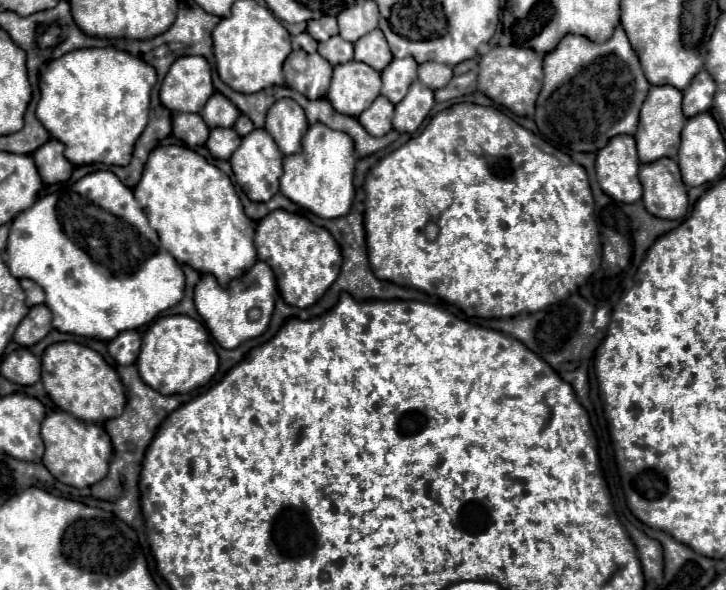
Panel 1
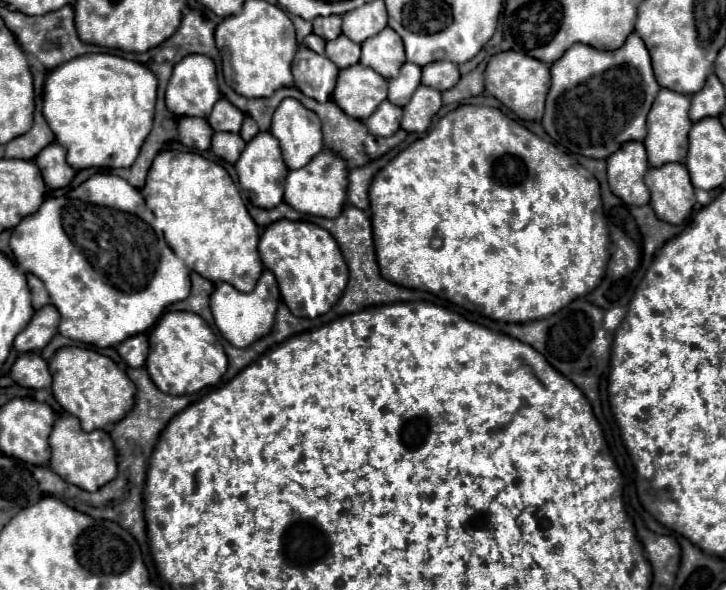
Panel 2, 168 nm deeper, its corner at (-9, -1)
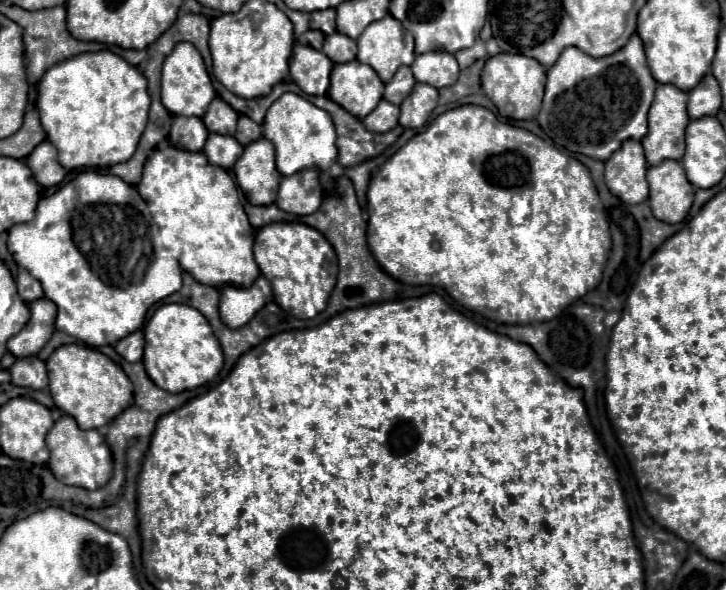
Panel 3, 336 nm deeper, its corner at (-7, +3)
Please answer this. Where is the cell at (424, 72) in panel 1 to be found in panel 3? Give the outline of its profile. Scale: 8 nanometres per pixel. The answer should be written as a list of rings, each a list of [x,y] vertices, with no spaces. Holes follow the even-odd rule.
[[[425,52],[415,58],[411,64],[413,76],[417,82],[431,84],[435,88],[451,86],[459,76],[459,66],[453,54],[449,52]]]

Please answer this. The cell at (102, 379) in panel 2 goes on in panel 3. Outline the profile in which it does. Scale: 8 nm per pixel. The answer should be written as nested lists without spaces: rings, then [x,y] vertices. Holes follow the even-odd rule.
[[[65,344],[59,346],[47,360],[49,370],[49,390],[57,408],[67,412],[77,420],[83,430],[99,428],[109,424],[125,408],[133,404],[133,384],[127,374],[105,354],[81,346]]]

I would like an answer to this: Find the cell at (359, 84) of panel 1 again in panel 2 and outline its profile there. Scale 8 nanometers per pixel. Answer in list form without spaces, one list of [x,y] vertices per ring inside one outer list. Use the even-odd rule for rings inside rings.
[[[355,64],[339,72],[333,102],[351,118],[365,122],[379,102],[387,98],[387,80],[375,70]]]

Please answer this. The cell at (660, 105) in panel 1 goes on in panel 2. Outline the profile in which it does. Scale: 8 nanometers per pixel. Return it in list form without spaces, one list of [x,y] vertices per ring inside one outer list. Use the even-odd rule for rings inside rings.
[[[661,88],[653,108],[647,116],[647,138],[643,140],[649,156],[651,166],[663,166],[667,162],[685,162],[687,156],[687,134],[691,130],[691,120],[689,120],[689,96],[679,94],[667,88]]]

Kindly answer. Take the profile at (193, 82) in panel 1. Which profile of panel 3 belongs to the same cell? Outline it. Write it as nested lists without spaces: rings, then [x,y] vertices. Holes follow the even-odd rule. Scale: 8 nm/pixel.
[[[179,42],[173,52],[163,62],[163,76],[161,76],[161,102],[163,106],[175,116],[203,116],[209,108],[211,100],[215,98],[215,90],[211,78],[207,74],[205,62],[199,50],[189,42]]]

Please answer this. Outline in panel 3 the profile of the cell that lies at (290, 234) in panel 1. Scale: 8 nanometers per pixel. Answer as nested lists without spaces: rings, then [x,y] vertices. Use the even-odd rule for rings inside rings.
[[[273,222],[259,228],[255,238],[255,262],[273,286],[277,304],[297,318],[315,318],[325,310],[337,282],[337,254],[327,238],[301,222]]]

